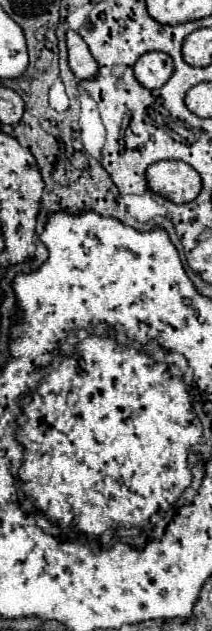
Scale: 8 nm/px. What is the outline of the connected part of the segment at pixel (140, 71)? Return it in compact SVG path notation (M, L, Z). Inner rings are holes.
M146 52L134 64L134 76L144 88L160 88L172 76L172 58L164 52Z

